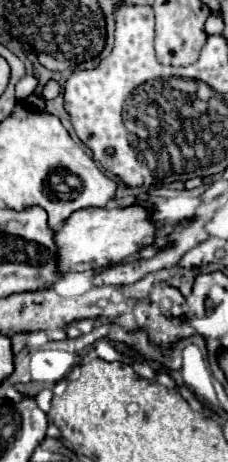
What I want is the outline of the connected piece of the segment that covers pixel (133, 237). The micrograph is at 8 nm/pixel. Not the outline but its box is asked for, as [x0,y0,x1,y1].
[56,204,158,274]

